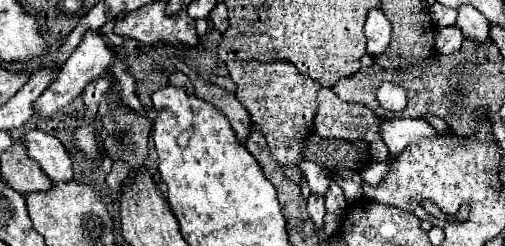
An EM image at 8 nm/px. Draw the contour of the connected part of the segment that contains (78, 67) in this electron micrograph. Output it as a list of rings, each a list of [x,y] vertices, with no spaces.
[[[87,31],[87,33],[83,35],[83,41],[79,43],[79,47],[77,47],[77,49],[73,51],[73,55],[65,61],[63,69],[59,71],[57,81],[51,83],[51,85],[41,93],[41,97],[35,101],[35,105],[33,105],[33,107],[35,107],[35,113],[47,119],[47,117],[55,115],[57,111],[61,111],[63,107],[67,107],[75,97],[81,95],[81,91],[85,89],[87,83],[99,79],[99,77],[107,71],[107,67],[109,67],[109,63],[113,61],[113,57],[115,57],[115,51],[103,41],[101,33],[99,33],[99,31]]]

